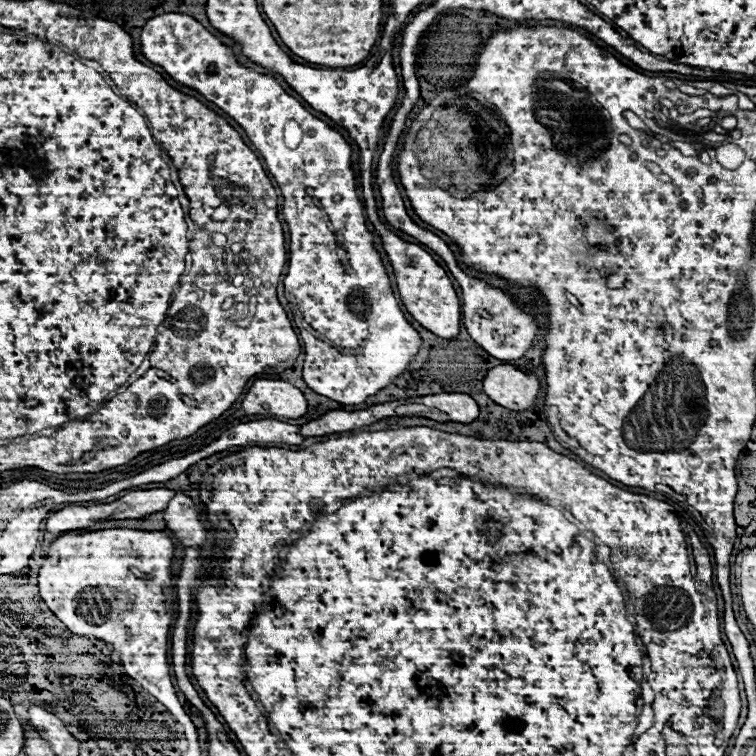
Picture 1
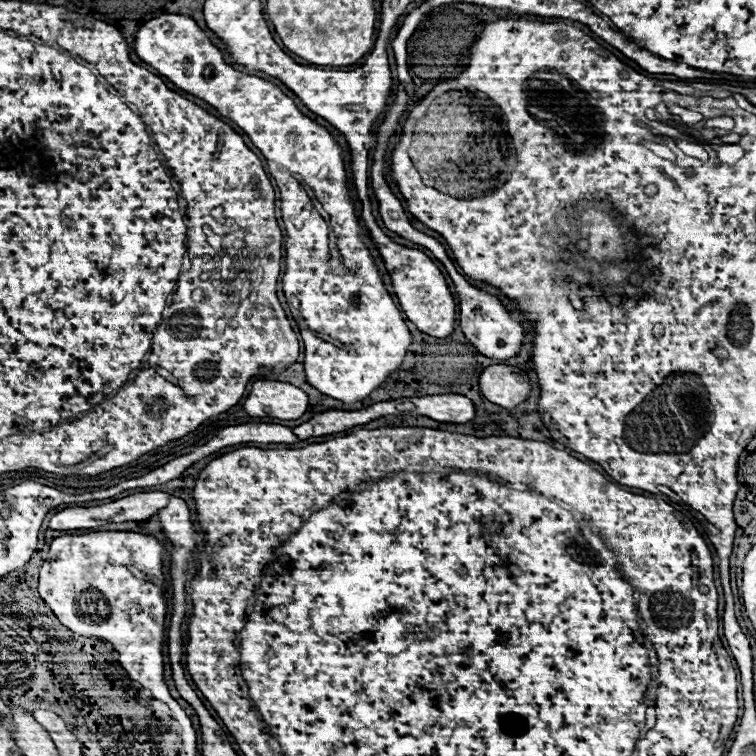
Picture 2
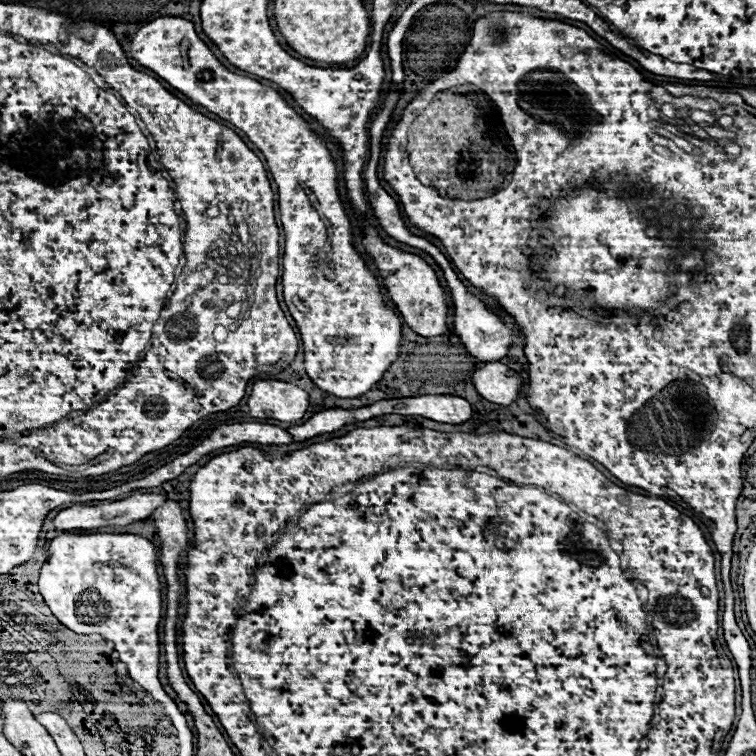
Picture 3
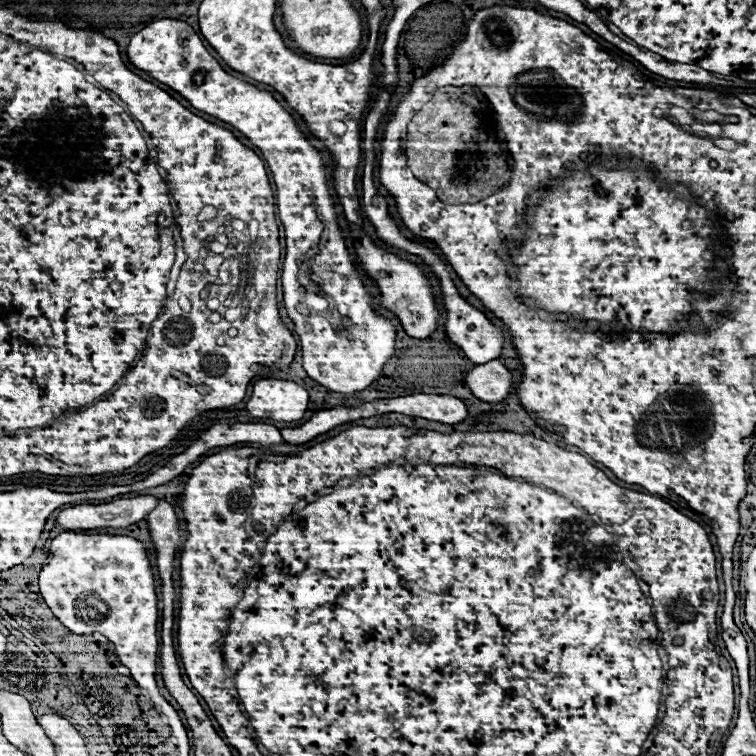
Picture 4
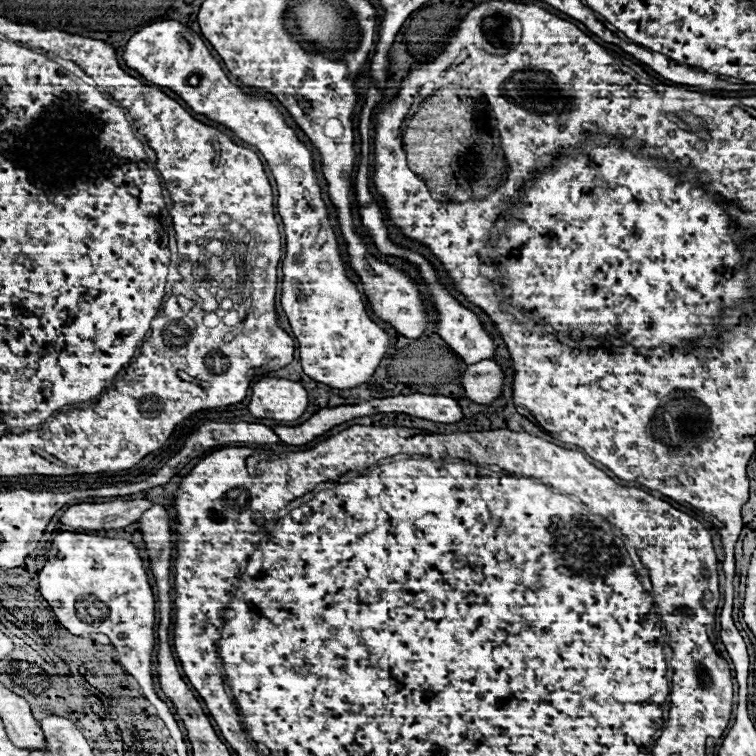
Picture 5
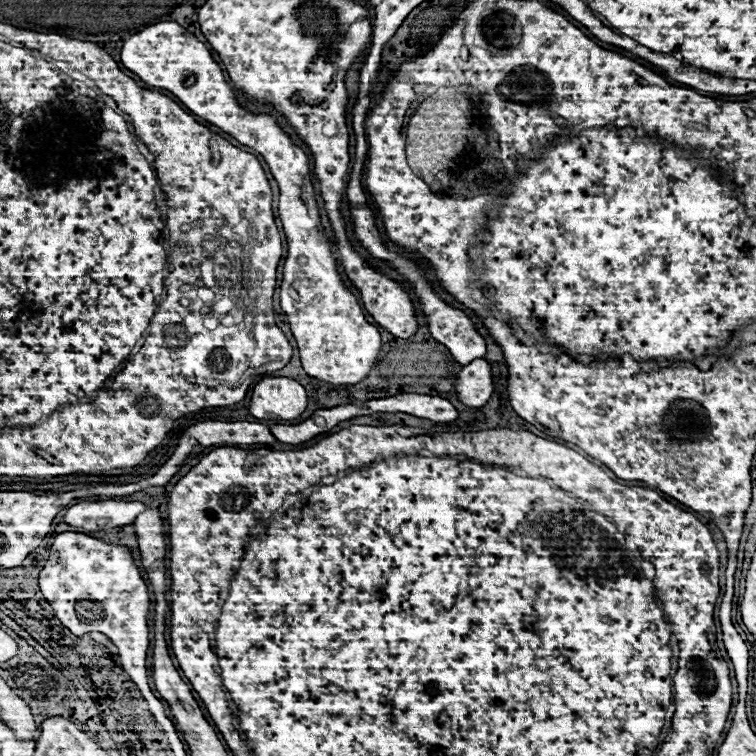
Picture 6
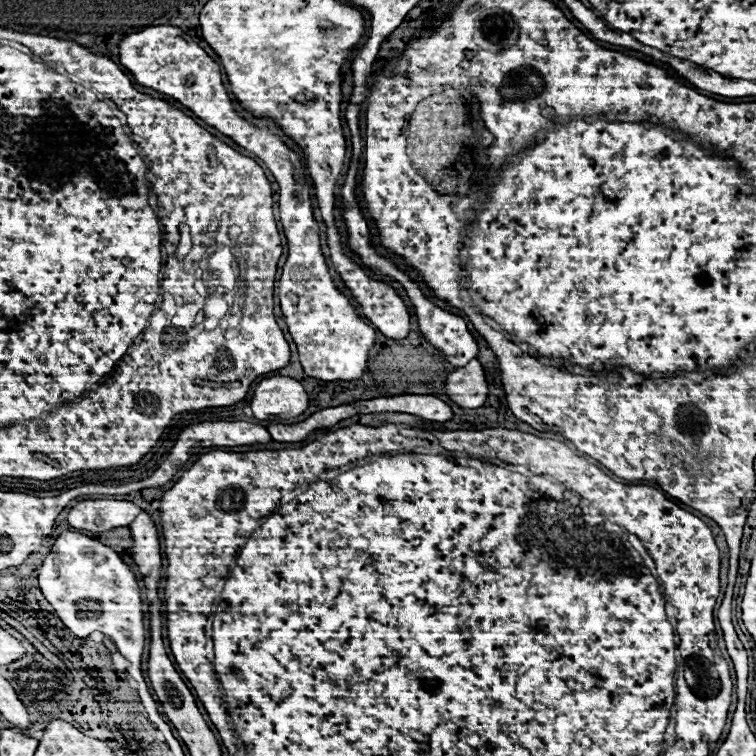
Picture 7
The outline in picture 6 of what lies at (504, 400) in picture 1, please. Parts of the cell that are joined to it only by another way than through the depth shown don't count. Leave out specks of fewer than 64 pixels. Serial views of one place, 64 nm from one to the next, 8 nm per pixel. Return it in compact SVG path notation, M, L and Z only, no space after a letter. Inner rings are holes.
M480 358L466 364L460 370L454 386L458 392L458 400L462 404L472 406L472 408L484 406L494 394L494 378L492 378L490 362Z

